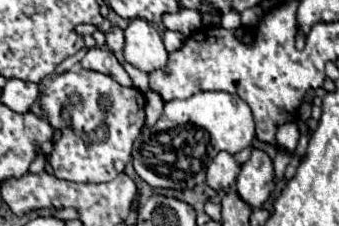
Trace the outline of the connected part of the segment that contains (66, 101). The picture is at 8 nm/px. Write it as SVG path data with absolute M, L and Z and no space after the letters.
M80 69L56 75L40 95L42 117L62 135L52 143L50 151L54 175L74 183L112 181L130 161L132 143L144 125L144 103L146 99L138 89L122 87L98 71Z

